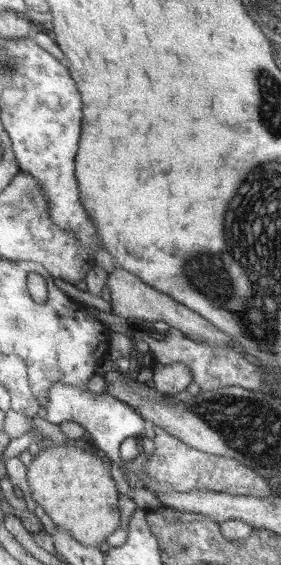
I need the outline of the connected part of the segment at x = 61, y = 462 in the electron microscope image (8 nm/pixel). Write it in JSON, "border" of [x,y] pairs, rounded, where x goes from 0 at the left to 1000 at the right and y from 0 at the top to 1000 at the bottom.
{"border":[[[157,786],[139,802],[117,805],[110,823],[96,827],[96,857],[110,867],[114,881],[135,888],[167,913],[189,920],[203,933],[231,936],[260,947],[295,966],[345,966],[359,963],[395,942],[409,942],[431,927],[423,913],[423,871],[409,864],[409,853],[395,846],[388,821],[345,807],[345,800],[324,802],[310,788],[203,788],[203,791]]]}

